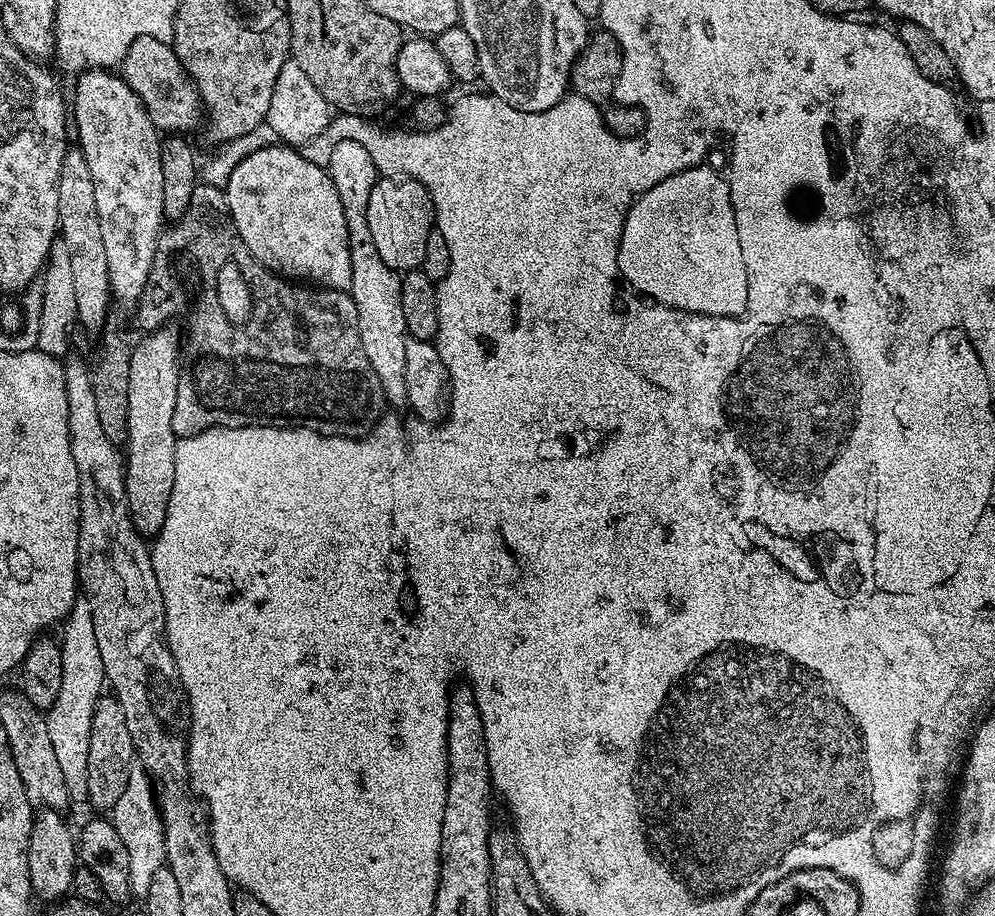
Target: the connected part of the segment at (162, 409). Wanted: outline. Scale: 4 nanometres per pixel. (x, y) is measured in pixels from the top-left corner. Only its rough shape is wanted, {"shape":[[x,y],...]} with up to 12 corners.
{"shape":[[182,336],[130,352],[124,485],[132,524],[155,537],[174,490]]}

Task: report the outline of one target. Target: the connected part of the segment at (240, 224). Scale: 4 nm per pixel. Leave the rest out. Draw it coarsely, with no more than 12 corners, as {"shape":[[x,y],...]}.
{"shape":[[277,142],[223,189],[260,265],[351,289],[346,214],[323,167]]}

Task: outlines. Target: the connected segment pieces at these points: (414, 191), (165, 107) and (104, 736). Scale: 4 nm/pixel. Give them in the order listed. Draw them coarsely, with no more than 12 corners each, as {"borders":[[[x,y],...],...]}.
{"borders":[[[385,176],[366,222],[382,262],[419,269],[436,207],[422,182]],[[169,41],[129,46],[118,72],[161,133],[201,127],[199,87]],[[104,694],[90,718],[87,803],[111,810],[132,748],[126,714]]]}

